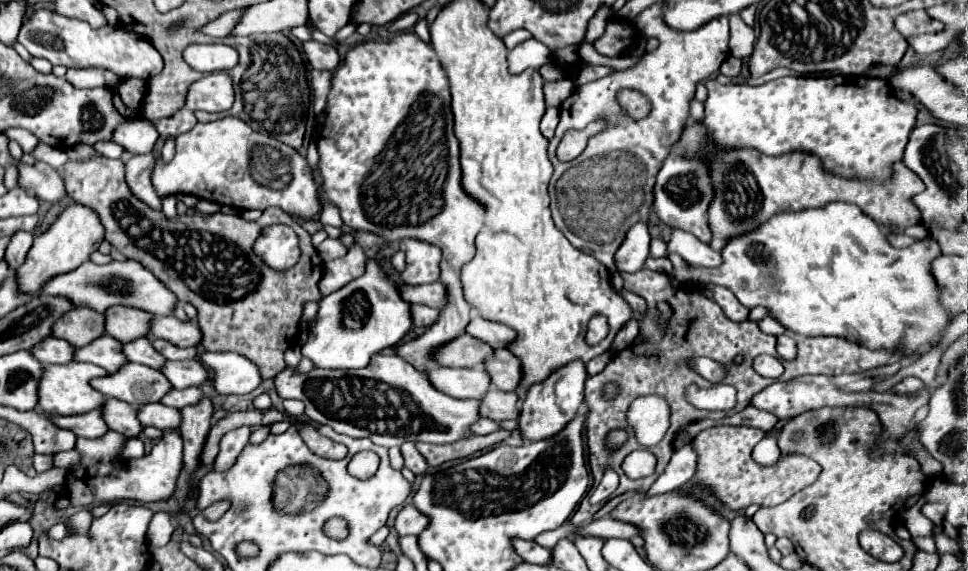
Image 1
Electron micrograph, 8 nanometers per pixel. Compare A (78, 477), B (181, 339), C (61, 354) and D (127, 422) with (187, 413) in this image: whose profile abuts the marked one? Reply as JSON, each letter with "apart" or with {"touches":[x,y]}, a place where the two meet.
{"A":{"touches":[183,445]},"B":"apart","C":"apart","D":"apart"}

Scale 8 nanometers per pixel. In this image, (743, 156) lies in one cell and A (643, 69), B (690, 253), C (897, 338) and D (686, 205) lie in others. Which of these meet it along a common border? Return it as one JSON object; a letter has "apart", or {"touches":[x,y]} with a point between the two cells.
{"A":{"touches":[679,136]},"B":{"touches":[713,249]},"C":{"touches":[805,209]},"D":{"touches":[712,188]}}

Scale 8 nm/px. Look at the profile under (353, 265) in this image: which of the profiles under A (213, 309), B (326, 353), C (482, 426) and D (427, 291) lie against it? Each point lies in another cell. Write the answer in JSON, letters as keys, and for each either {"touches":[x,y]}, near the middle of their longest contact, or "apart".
{"A":{"touches":[319,280]},"B":{"touches":[350,280]},"C":"apart","D":"apart"}

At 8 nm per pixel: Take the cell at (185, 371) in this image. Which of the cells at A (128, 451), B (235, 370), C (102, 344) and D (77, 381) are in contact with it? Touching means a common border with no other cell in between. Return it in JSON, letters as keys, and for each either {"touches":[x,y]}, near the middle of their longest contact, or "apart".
{"A":"apart","B":{"touches":[204,367]},"C":"apart","D":"apart"}

